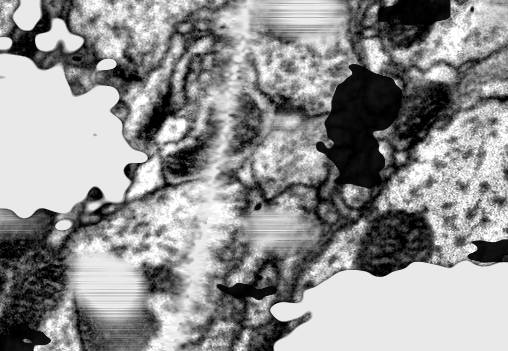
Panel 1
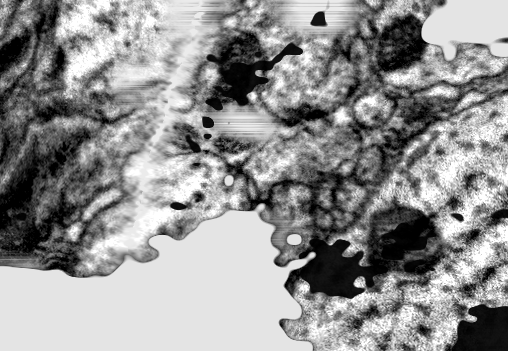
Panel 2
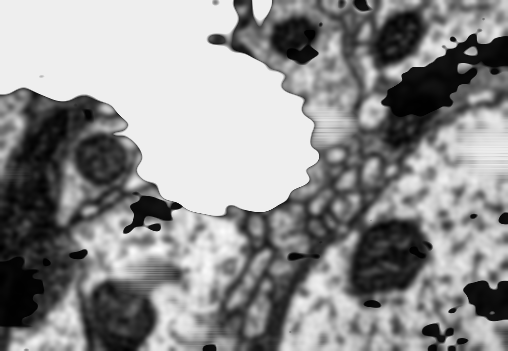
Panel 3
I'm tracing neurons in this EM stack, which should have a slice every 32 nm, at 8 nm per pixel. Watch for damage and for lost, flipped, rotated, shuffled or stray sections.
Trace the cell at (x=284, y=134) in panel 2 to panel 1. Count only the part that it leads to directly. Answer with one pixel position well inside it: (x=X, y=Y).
(x=291, y=121)

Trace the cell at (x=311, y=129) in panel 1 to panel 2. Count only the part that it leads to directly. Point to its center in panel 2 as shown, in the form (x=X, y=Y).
(x=302, y=161)

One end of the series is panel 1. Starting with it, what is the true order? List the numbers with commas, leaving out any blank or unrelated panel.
1, 3, 2

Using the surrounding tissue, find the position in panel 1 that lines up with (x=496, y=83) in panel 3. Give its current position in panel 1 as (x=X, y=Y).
(x=507, y=75)

